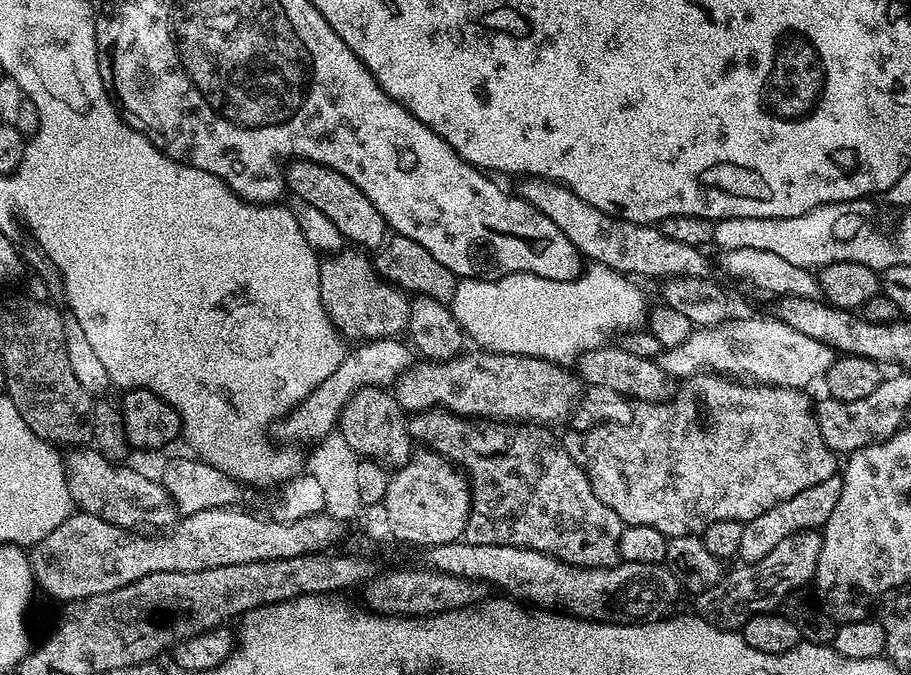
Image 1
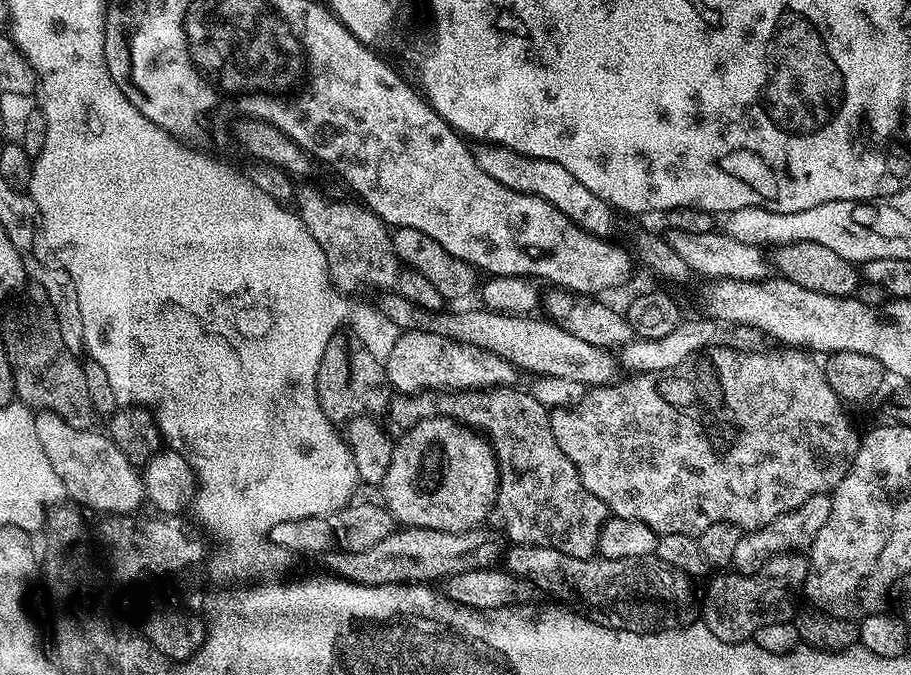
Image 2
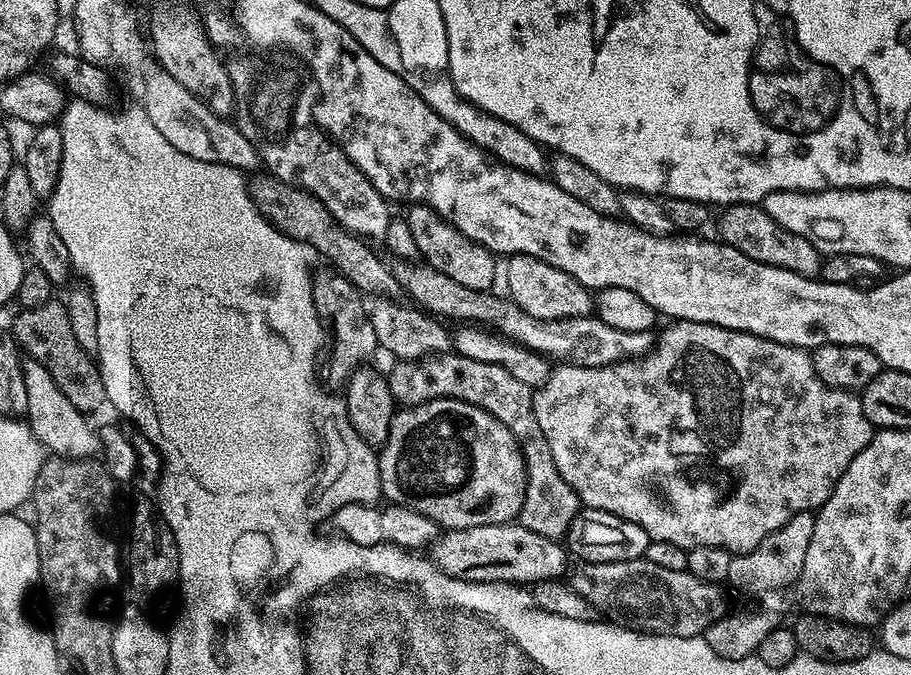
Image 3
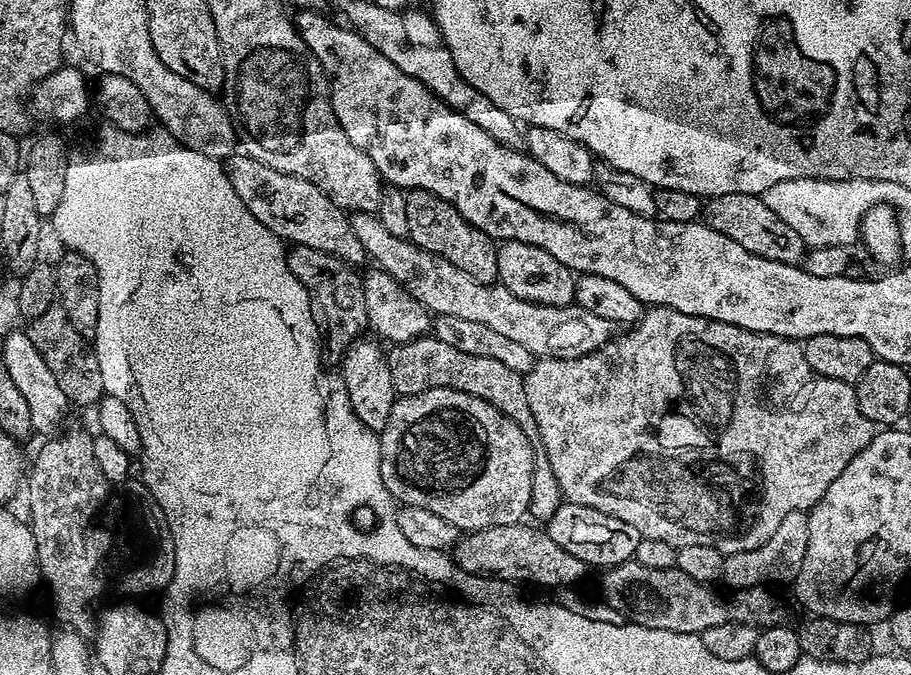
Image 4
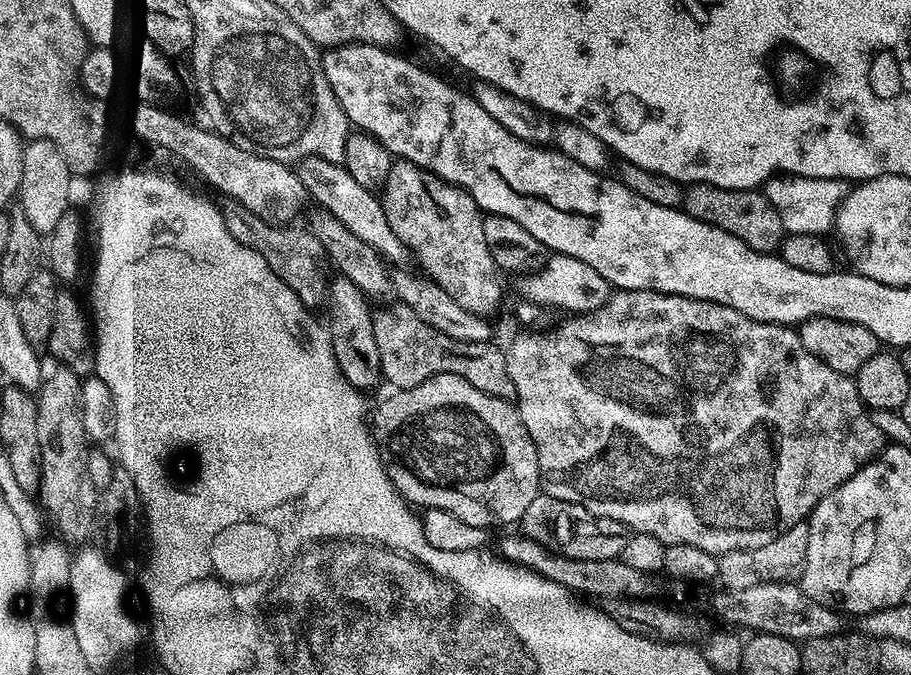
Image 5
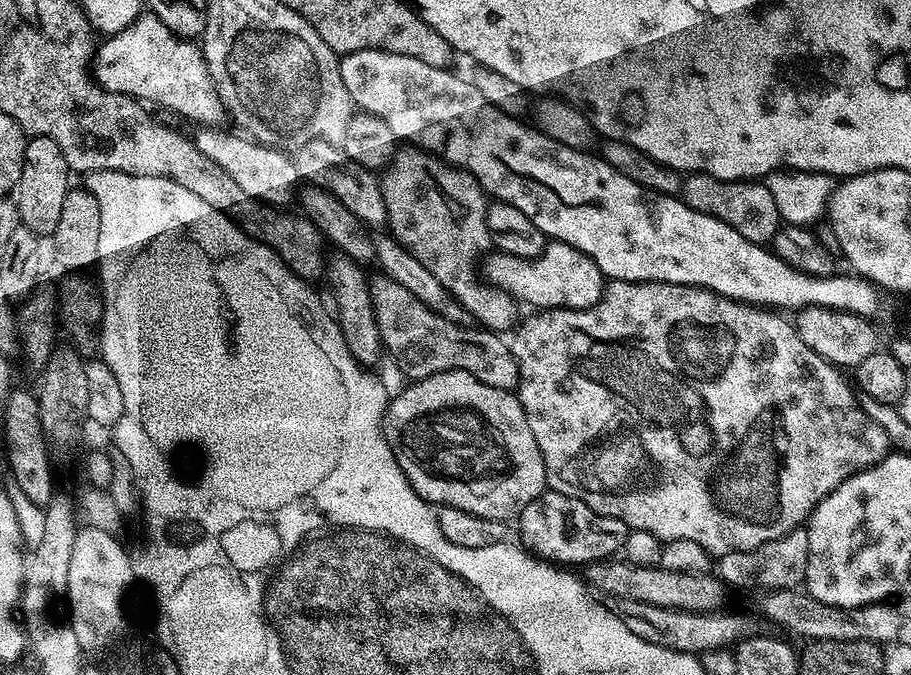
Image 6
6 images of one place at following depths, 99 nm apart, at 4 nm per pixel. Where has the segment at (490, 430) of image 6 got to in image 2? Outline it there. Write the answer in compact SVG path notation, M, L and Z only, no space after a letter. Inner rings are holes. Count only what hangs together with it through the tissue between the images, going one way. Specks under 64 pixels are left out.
M435 416L434 418L426 418L422 422L411 425L407 429L408 432L400 441L392 444L392 457L390 458L389 469L386 470L386 476L381 484L379 484L379 491L384 491L382 503L392 515L393 521L397 525L407 526L410 528L429 528L430 530L442 530L443 532L467 532L475 529L484 519L489 519L490 513L493 511L496 502L496 491L500 488L500 466L496 449L492 447L491 443L479 431L473 430L471 427L465 426L457 422L450 416Z

